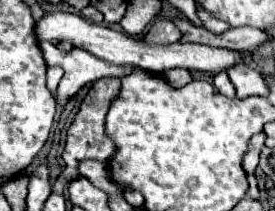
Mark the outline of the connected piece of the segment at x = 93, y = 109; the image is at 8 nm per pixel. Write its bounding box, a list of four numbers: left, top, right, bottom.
[52,78,120,192]

